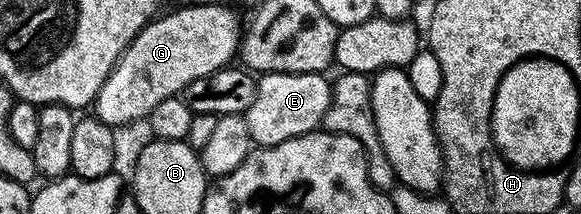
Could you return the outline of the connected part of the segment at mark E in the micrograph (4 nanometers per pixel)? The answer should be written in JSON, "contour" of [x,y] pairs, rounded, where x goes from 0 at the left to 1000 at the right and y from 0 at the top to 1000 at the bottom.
{"contour":[[[456,336],[441,379],[441,435],[437,439],[437,477],[430,477],[427,519],[418,528],[420,565],[423,589],[430,589],[430,645],[434,650],[435,678],[463,692],[473,673],[484,673],[492,664],[499,645],[508,636],[525,636],[530,617],[542,617],[558,575],[558,537],[561,514],[568,495],[568,458],[571,453],[571,397],[568,388],[566,360],[563,350],[552,346],[549,336]]]}

